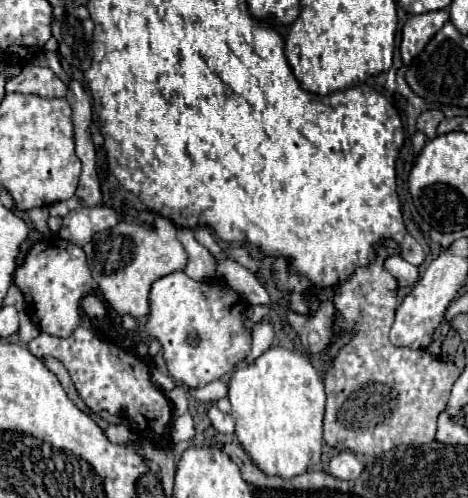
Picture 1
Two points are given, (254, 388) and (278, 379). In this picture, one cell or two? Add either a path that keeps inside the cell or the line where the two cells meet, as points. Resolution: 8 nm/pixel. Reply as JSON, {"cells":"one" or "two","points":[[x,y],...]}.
{"cells":"one","points":[[267,388]]}

